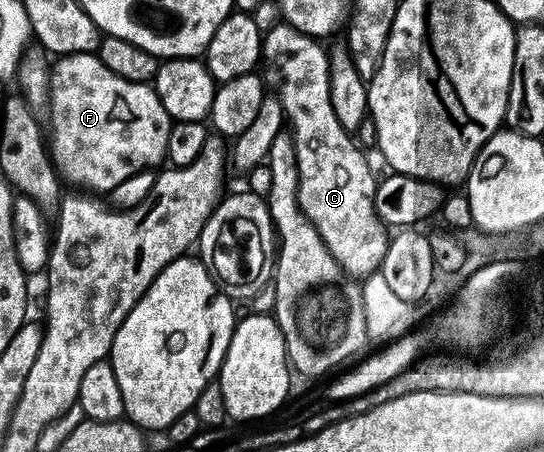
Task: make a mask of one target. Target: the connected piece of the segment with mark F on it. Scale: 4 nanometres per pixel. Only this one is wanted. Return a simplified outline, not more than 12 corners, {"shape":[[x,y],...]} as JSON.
{"shape":[[97,53],[53,63],[57,169],[109,192],[167,161],[153,85]]}

